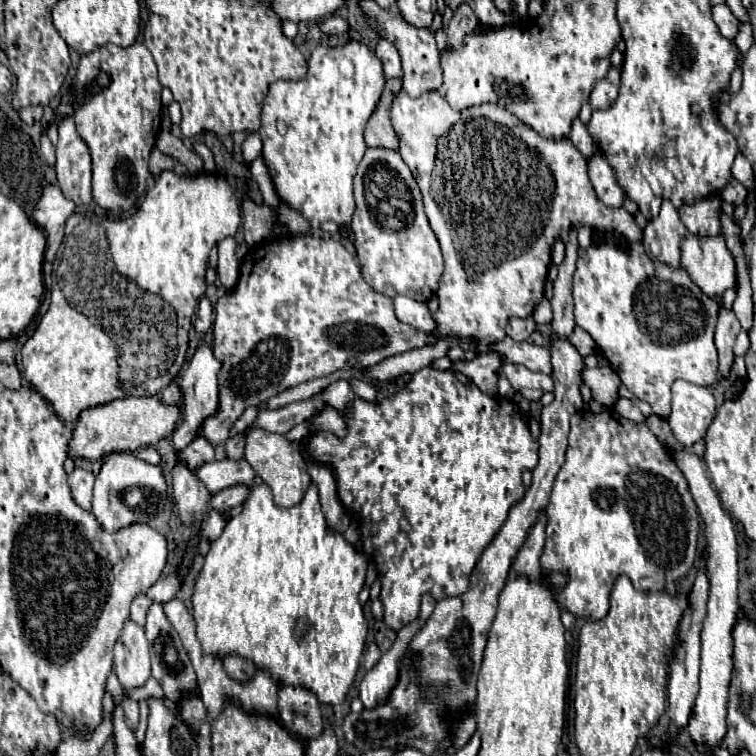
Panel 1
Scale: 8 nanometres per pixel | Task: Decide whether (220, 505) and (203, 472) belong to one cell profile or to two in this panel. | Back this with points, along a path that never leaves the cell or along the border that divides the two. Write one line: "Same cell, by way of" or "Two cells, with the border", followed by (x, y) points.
Two cells, with the border (212, 494), (218, 493), (223, 489), (227, 489), (227, 487), (233, 487), (233, 485), (243, 484), (250, 486)

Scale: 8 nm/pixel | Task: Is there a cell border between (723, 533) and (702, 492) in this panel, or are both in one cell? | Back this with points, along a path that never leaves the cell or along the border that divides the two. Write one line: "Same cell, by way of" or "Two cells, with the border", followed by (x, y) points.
Same cell, by way of (719, 523)

